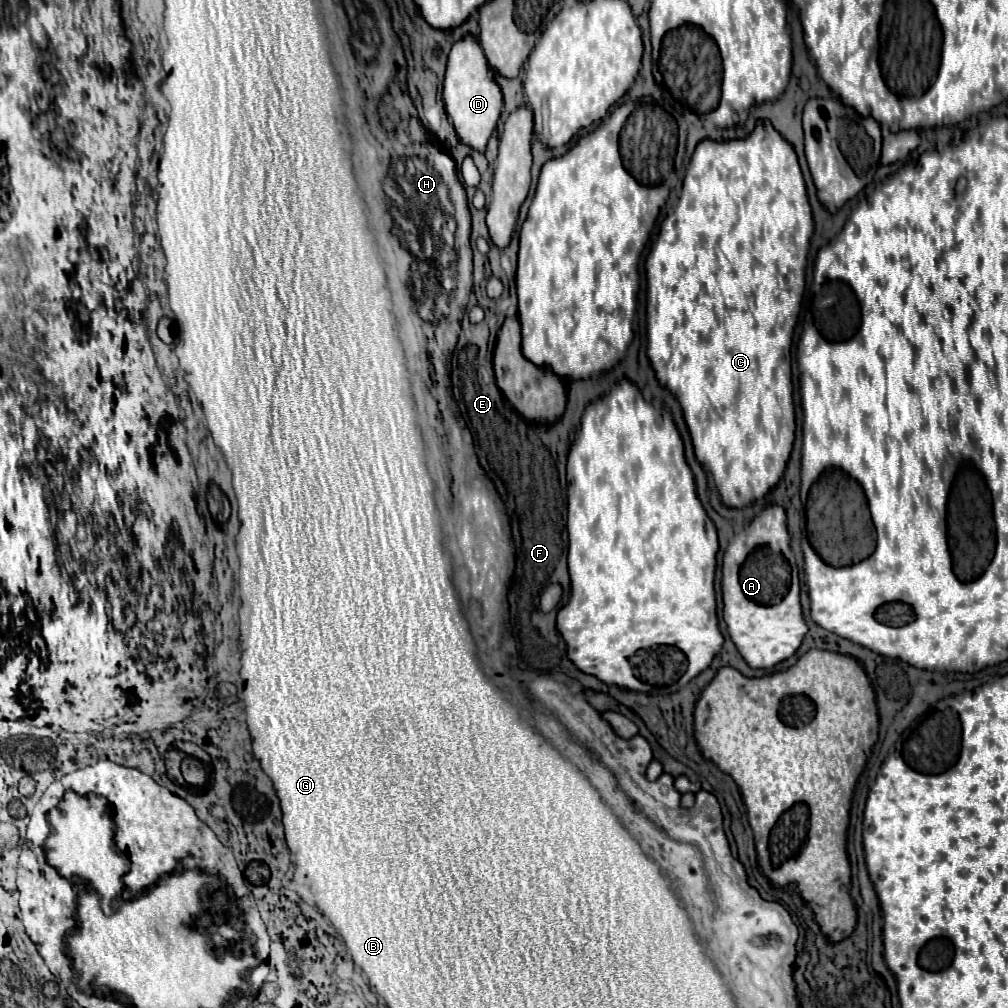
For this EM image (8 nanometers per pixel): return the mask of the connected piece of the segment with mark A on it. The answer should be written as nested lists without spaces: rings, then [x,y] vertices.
[[[768,504],[740,534],[736,534],[722,564],[724,620],[732,642],[752,668],[772,668],[790,658],[802,644],[808,626],[800,606],[798,568],[790,548],[786,512]]]

